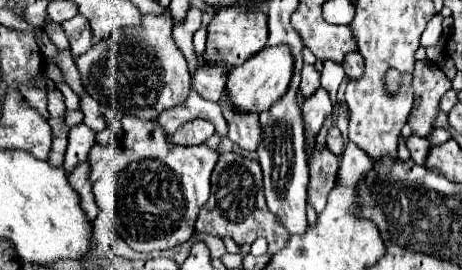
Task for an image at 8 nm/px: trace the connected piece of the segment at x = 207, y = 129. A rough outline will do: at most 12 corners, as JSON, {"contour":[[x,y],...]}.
{"contour":[[191,119],[167,135],[175,145],[199,145],[215,133],[205,119]]}

